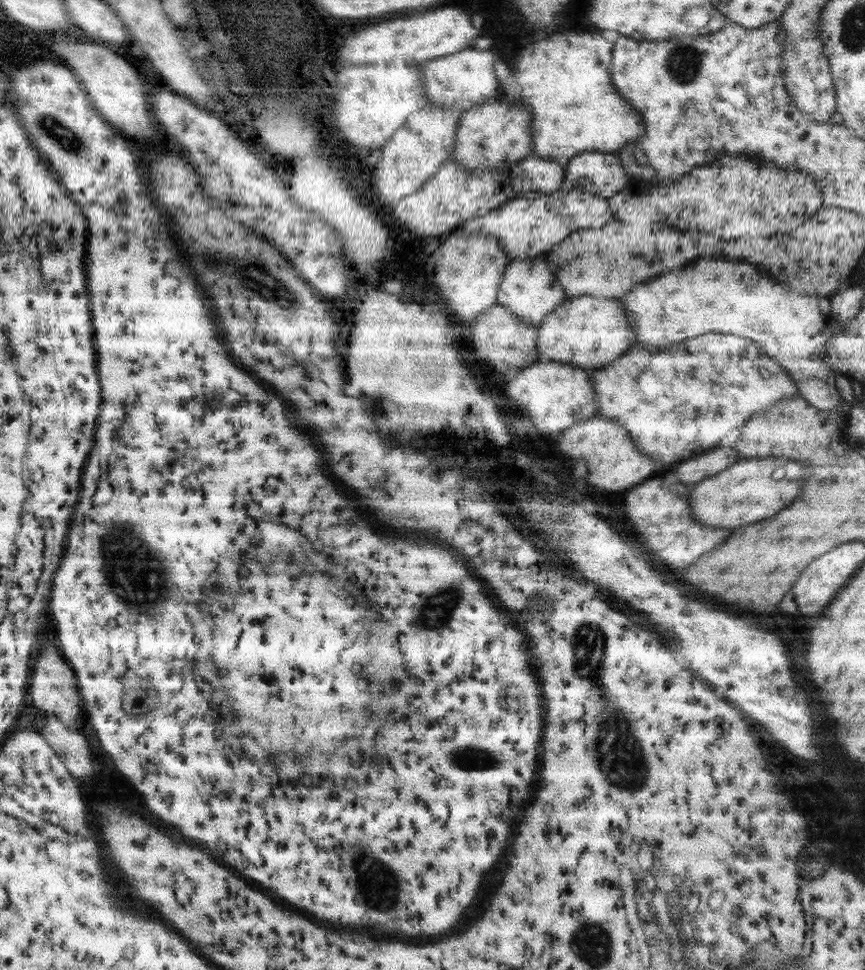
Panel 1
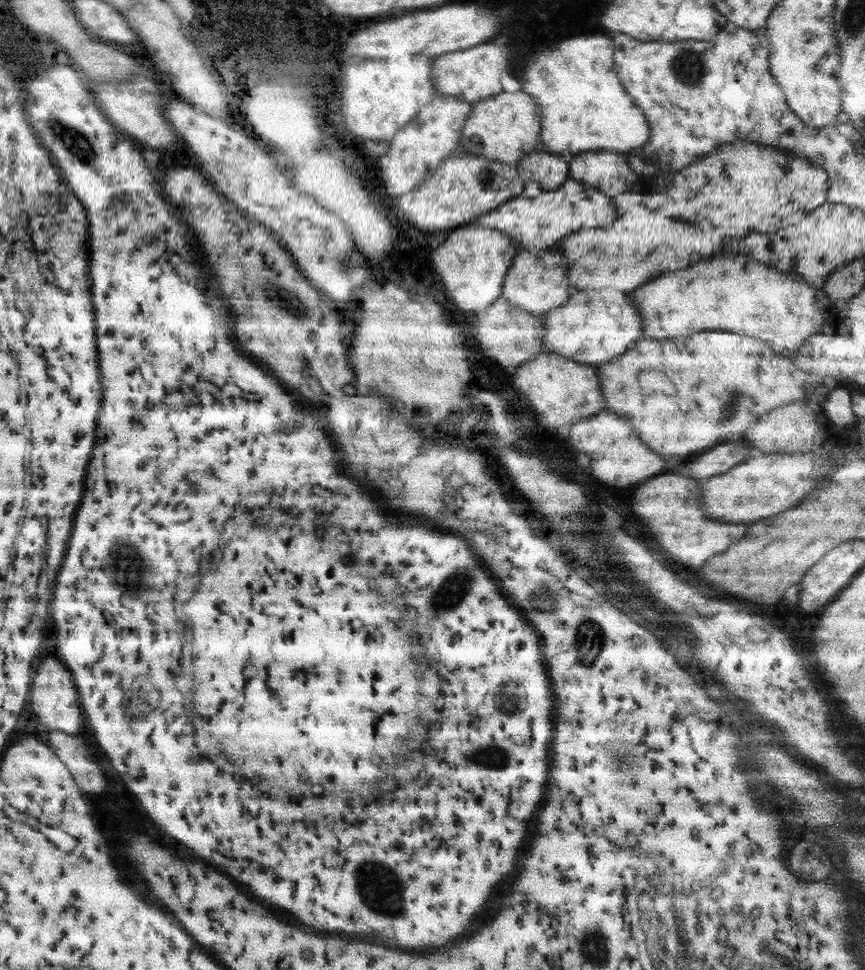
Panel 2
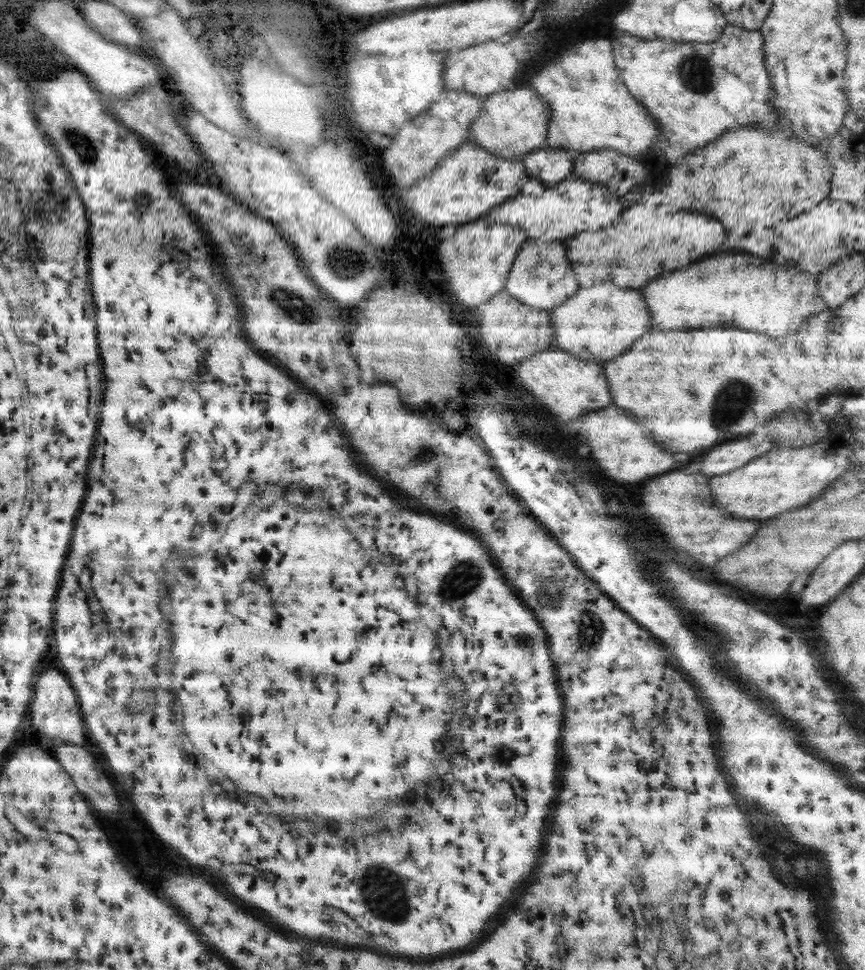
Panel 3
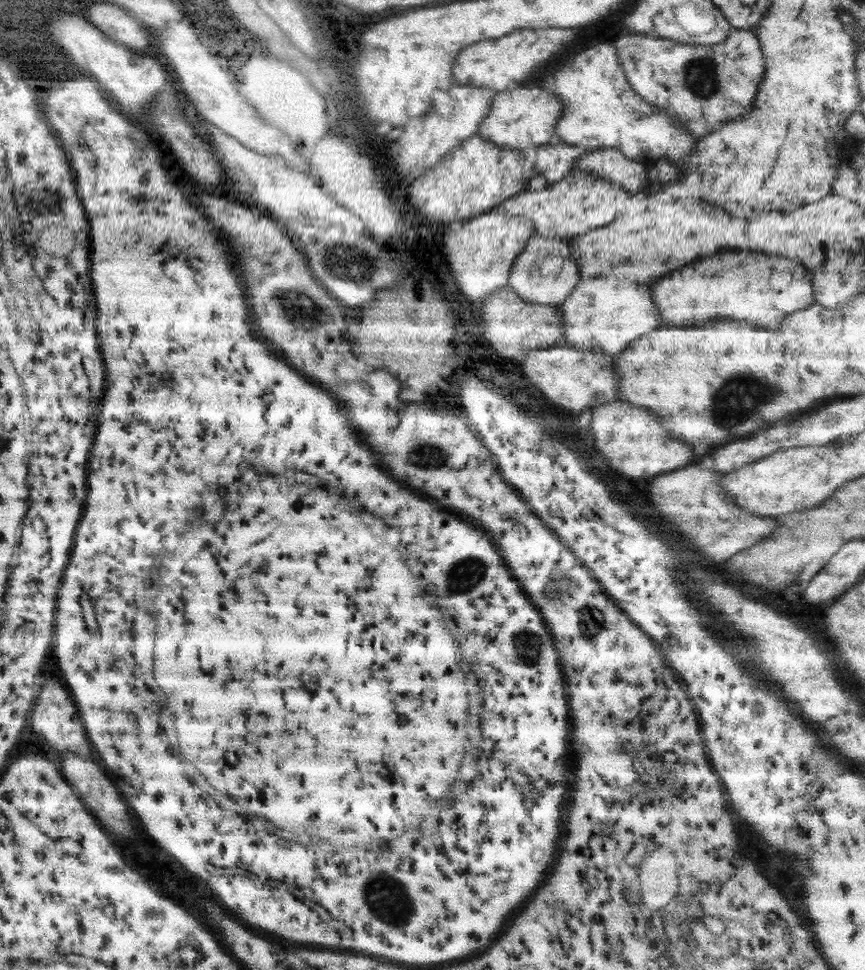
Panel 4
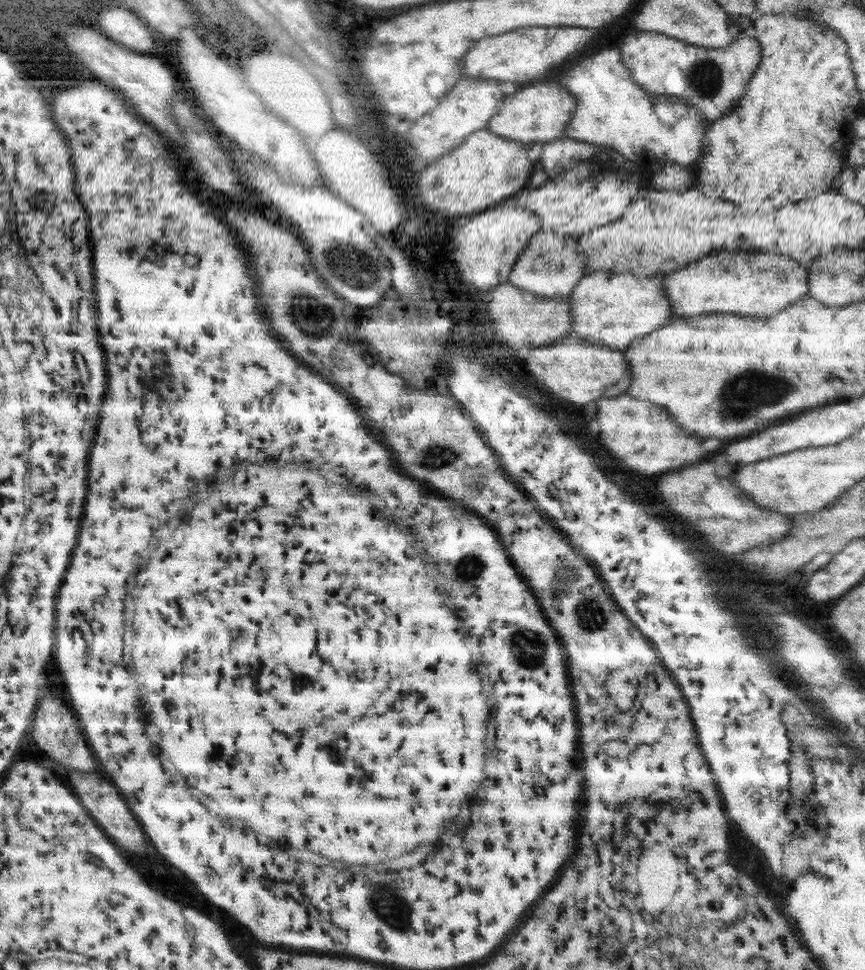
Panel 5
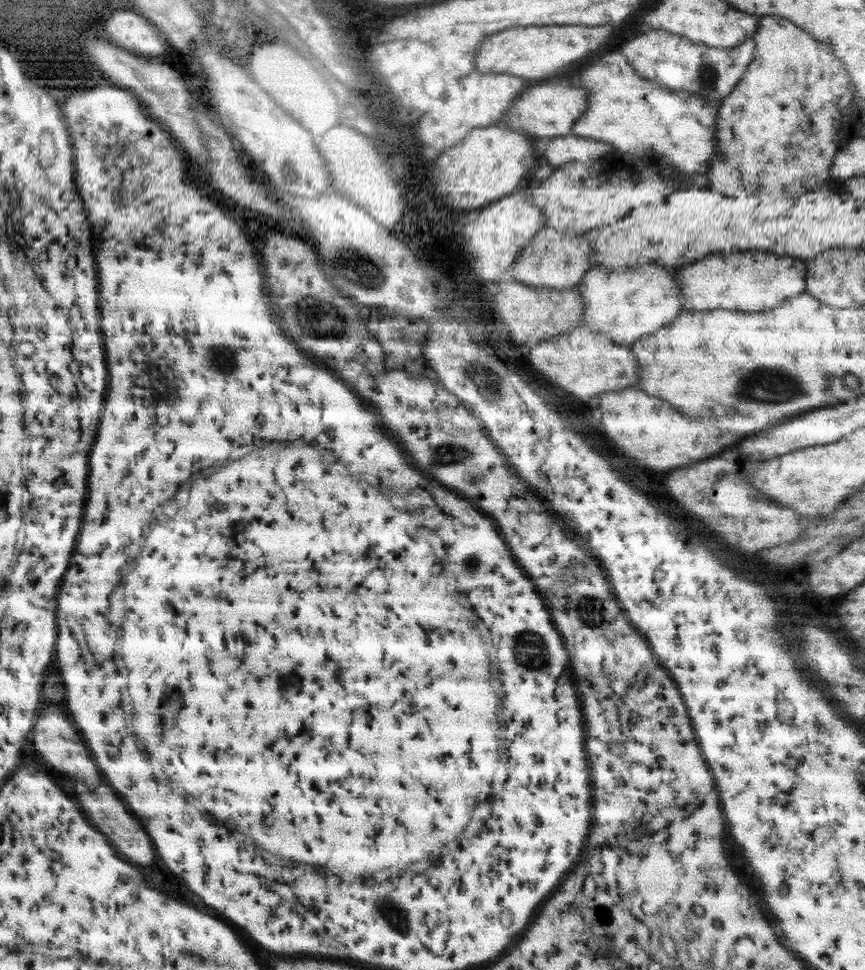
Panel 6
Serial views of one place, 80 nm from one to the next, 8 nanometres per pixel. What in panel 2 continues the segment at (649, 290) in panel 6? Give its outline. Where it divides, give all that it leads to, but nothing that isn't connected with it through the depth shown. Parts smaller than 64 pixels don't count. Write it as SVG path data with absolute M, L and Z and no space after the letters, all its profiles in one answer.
M614 288L588 291L573 289L562 305L550 308L543 316L543 352L564 356L594 368L623 354L643 336L642 320L639 320L640 316L632 298Z

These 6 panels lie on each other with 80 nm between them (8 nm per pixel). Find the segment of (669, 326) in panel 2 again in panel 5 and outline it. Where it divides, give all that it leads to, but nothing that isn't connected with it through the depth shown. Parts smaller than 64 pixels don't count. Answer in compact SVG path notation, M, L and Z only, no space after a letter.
M717 252L695 260L691 266L662 276L672 318L690 317L711 312L771 316L787 304L808 296L806 267L796 260L761 252Z

